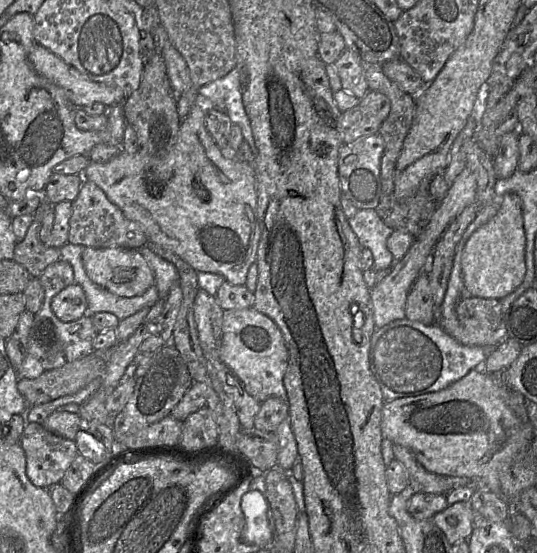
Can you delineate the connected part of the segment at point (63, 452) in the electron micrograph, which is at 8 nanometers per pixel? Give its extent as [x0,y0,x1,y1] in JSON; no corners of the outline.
[19,423,78,490]

